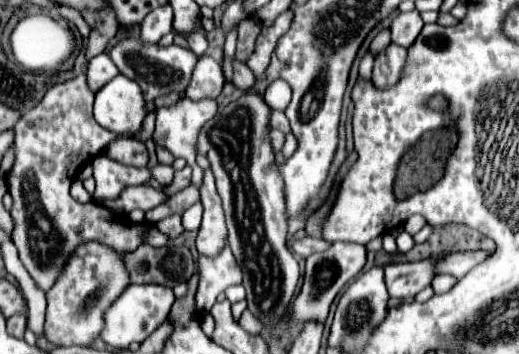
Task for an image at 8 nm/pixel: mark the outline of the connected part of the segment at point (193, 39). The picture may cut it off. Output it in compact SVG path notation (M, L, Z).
M173 29L173 33L175 33L175 35L183 35L183 37L187 39L187 43L189 43L189 49L191 49L197 57L201 57L201 55L205 53L205 49L207 49L207 39L205 39L205 35L197 33L197 31L193 31L193 33L177 33L175 29Z

